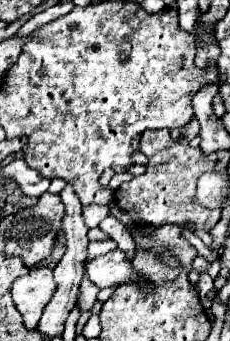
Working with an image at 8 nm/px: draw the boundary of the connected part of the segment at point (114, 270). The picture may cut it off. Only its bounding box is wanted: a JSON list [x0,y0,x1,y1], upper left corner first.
[86,249,156,291]

